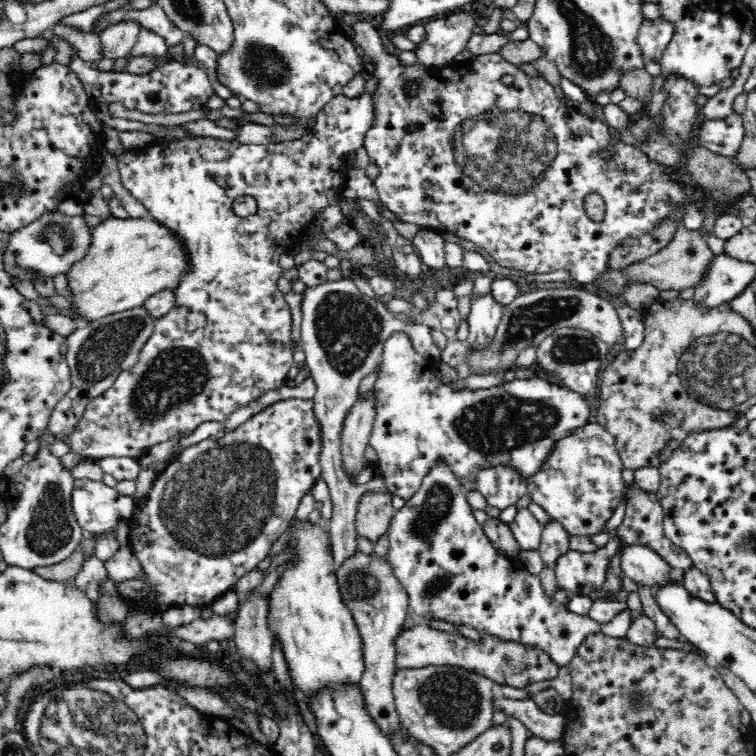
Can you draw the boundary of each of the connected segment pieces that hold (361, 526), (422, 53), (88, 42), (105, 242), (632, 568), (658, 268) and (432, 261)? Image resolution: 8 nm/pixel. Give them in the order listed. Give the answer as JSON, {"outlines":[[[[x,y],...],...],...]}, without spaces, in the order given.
{"outlines":[[[[368,493],[360,501],[356,528],[360,536],[376,543],[386,532],[397,510],[392,507],[392,494]]],[[[482,12],[445,14],[444,17],[425,24],[427,39],[416,49],[419,62],[426,68],[442,68],[453,64],[453,59],[464,52],[466,45],[474,37]]],[[[56,23],[51,27],[54,35],[59,38],[62,37],[70,45],[76,44],[76,48],[80,50],[80,58],[82,61],[94,65],[100,61],[102,54],[100,54],[100,37],[94,36],[92,32],[83,32],[74,27]]],[[[135,216],[112,217],[101,222],[95,228],[94,244],[92,244],[88,256],[82,262],[78,262],[72,268],[72,272],[68,274],[71,287],[76,293],[74,302],[78,310],[74,312],[90,321],[141,308],[150,296],[162,293],[164,290],[171,290],[174,294],[176,289],[181,286],[182,280],[188,278],[188,274],[192,270],[192,253],[190,253],[188,245],[184,243],[182,236],[166,226],[164,222],[158,222],[153,216],[150,220]]],[[[631,546],[624,552],[621,565],[625,576],[639,586],[653,591],[668,585],[682,585],[686,568],[676,568],[657,553],[645,546]]],[[[683,225],[676,232],[674,242],[670,242],[667,248],[660,250],[653,256],[644,258],[624,269],[606,268],[600,272],[592,283],[578,285],[584,289],[603,296],[607,299],[624,298],[624,294],[637,290],[678,290],[694,287],[701,280],[707,270],[714,254],[708,244],[697,231],[687,230]]],[[[420,229],[411,241],[416,250],[420,251],[421,263],[426,269],[443,270],[447,267],[446,238],[443,232],[434,229]]]]}

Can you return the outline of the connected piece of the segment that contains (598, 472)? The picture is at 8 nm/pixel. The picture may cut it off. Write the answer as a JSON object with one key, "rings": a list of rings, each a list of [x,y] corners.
{"rings":[[[588,423],[565,439],[553,450],[541,471],[526,481],[526,495],[538,503],[546,513],[562,523],[573,536],[589,536],[602,531],[603,525],[613,516],[616,506],[620,504],[622,490],[626,482],[622,479],[623,464],[615,445],[614,437],[598,423]]]}

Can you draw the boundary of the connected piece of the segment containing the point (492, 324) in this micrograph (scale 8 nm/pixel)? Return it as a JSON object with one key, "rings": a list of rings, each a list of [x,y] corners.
{"rings":[[[492,291],[484,296],[472,296],[471,299],[472,310],[468,316],[468,339],[472,344],[486,344],[490,342],[490,338],[494,336],[500,324],[505,306],[496,301]]]}

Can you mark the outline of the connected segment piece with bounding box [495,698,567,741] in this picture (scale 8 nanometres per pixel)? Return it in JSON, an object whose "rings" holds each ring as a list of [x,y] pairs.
{"rings":[[[496,699],[495,708],[503,708],[508,716],[519,719],[533,736],[546,741],[561,741],[566,729],[564,714],[548,714],[532,699]]]}

